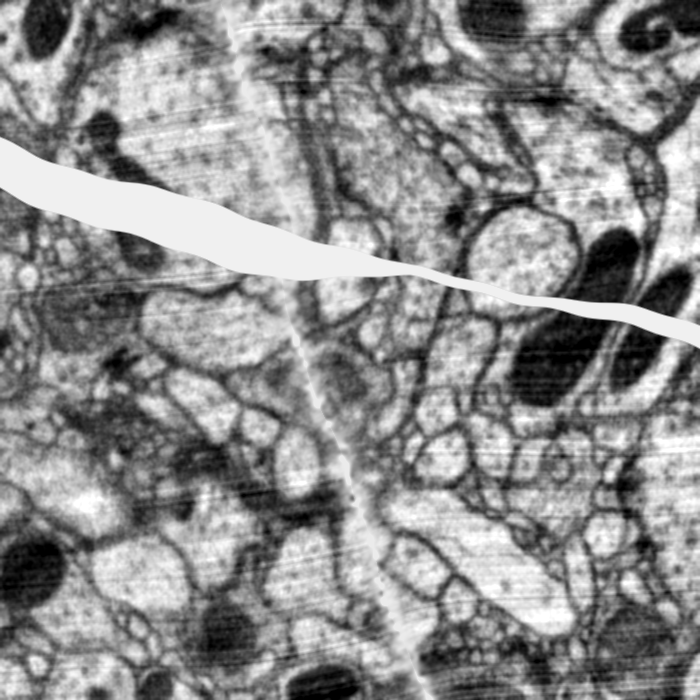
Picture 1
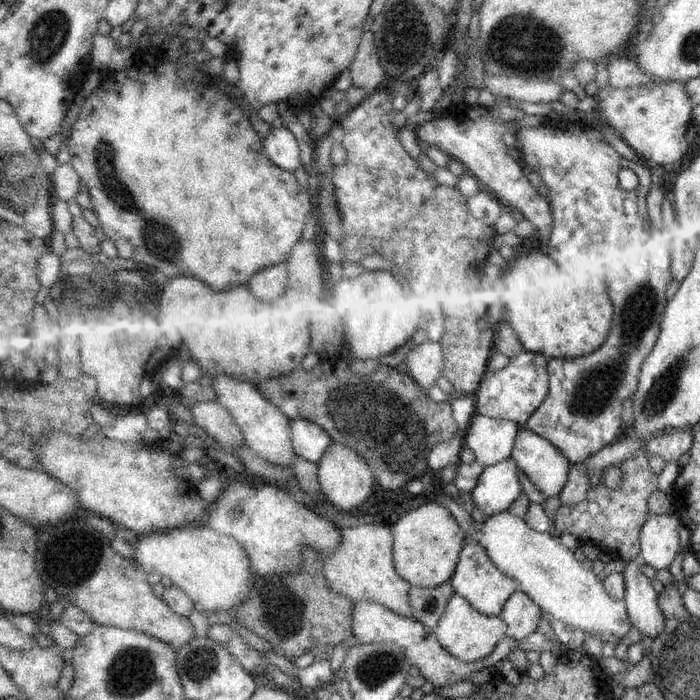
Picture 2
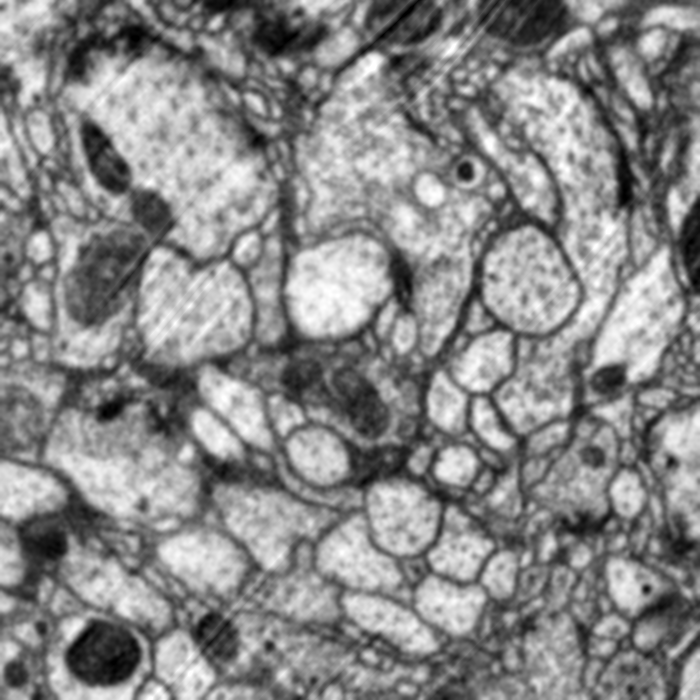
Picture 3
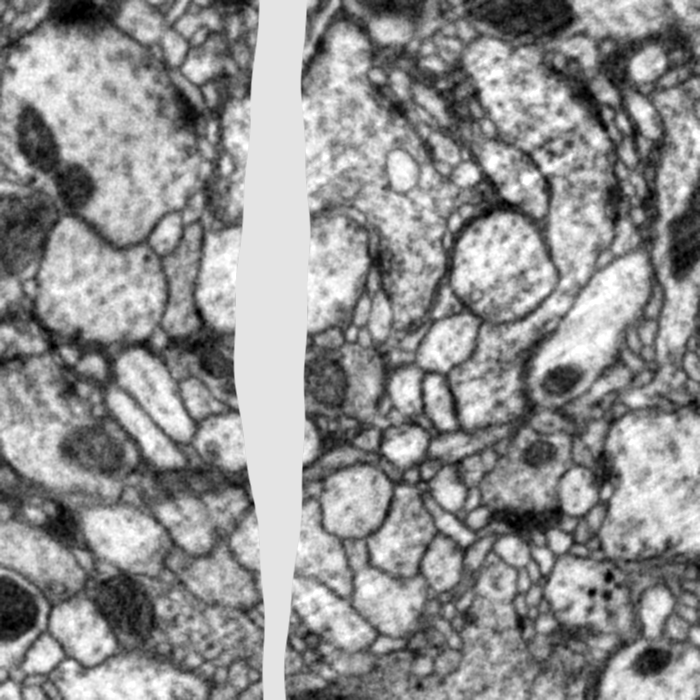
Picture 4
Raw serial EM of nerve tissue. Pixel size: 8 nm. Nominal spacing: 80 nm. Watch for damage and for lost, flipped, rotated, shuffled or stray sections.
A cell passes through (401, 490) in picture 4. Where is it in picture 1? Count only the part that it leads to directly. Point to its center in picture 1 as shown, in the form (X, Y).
(412, 560)

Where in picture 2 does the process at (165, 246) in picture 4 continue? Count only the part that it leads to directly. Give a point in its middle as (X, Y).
(268, 284)

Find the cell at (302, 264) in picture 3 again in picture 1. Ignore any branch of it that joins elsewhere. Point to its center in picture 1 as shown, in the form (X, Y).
(343, 287)

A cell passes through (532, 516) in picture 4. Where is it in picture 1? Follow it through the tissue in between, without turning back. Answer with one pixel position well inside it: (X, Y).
(561, 508)

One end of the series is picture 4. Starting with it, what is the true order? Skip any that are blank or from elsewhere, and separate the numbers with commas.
4, 3, 2, 1

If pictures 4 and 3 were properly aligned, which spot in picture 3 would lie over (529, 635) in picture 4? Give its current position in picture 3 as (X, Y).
(592, 641)

